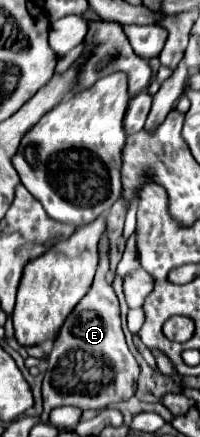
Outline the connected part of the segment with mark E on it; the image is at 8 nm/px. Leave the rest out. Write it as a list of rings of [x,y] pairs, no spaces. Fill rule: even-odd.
[[[107,238],[101,240],[99,252],[101,252],[101,260],[99,260],[95,280],[89,292],[77,304],[77,308],[73,308],[73,312],[67,316],[65,324],[61,326],[61,332],[57,334],[53,342],[53,350],[49,354],[49,366],[43,378],[43,420],[47,420],[49,412],[59,406],[75,406],[81,410],[105,408],[113,402],[129,400],[135,394],[139,366],[125,344],[121,318],[119,318],[119,302],[107,280],[107,274],[109,274]],[[75,356],[87,356],[87,358],[81,358],[81,360],[87,360],[83,362],[85,368],[79,366],[79,370],[75,370],[77,368]],[[81,372],[113,372],[113,380],[109,380],[107,384],[101,384],[99,392],[95,396],[89,396],[81,388]]]

